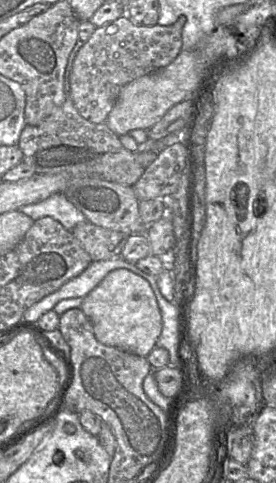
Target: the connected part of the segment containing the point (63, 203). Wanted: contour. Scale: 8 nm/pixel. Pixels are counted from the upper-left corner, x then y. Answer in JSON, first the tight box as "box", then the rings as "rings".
{"box":[19,193,87,231],"rings":[[[56,193],[43,201],[24,205],[19,210],[33,221],[52,217],[68,231],[72,231],[77,224],[87,221],[85,215],[63,193]]]}

